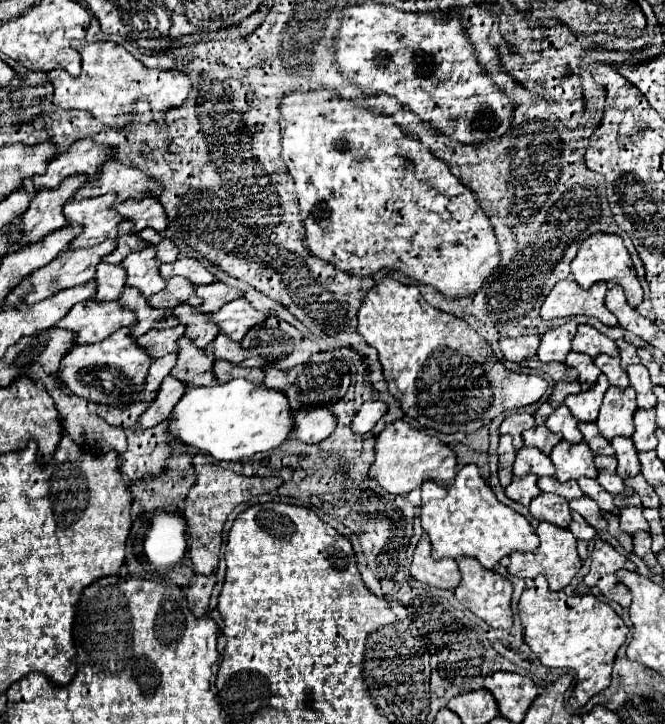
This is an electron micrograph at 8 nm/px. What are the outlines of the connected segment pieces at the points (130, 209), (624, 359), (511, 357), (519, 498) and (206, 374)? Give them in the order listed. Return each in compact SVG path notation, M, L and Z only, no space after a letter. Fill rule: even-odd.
M145 197L141 201L137 199L129 199L129 201L115 201L113 203L115 211L119 215L123 215L125 219L133 221L133 231L141 231L145 227L151 227L155 231L163 231L165 223L167 223L167 215L165 209L157 203L155 197Z
M619 339L617 341L617 347L619 347L619 351L621 351L621 367L625 369L627 365L631 365L631 363L639 363L639 357L637 357L637 349L631 345L631 343L627 343L625 339Z
M525 335L525 337L515 337L515 339L501 339L499 341L501 353L507 361L511 363L521 363L527 359L533 359L539 349L539 337L537 335Z
M527 475L523 479L513 479L509 487L505 487L505 495L521 505L529 505L531 499L535 499L539 495L539 487L537 487L537 475Z
M183 337L179 339L179 351L177 351L177 363L175 371L171 375L185 383L187 387L191 385L215 385L217 379L213 377L213 357L203 355L201 349L193 345L191 339Z

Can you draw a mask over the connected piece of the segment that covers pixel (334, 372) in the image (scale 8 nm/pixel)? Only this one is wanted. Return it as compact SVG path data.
M315 353L313 361L307 361L305 365L299 365L289 371L279 371L273 367L263 369L265 379L263 385L271 389L281 389L287 393L291 411L315 411L315 409L329 409L333 403L337 403L349 387L349 367L345 361L335 359L331 353Z

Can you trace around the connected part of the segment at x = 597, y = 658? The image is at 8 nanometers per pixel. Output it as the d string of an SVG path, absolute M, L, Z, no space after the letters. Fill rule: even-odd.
M539 575L533 587L525 589L519 599L519 617L527 645L545 667L569 667L577 673L573 707L583 707L593 695L609 687L615 655L627 639L629 629L607 603L595 595L549 591L547 579Z

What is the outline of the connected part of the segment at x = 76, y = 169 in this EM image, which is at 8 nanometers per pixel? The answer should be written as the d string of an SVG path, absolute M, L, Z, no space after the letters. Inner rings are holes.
M81 139L75 141L65 153L59 153L55 159L51 159L47 171L43 175L33 175L31 181L35 183L35 189L53 189L71 175L87 175L91 179L97 175L99 165L109 157L111 151L107 145L97 145L91 139Z

